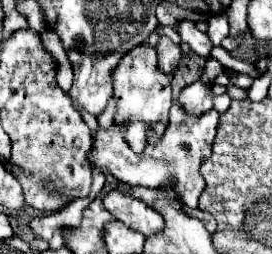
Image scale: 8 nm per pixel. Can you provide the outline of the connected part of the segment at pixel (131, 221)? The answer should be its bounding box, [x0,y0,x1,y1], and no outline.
[103,191,163,237]

